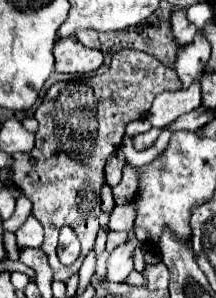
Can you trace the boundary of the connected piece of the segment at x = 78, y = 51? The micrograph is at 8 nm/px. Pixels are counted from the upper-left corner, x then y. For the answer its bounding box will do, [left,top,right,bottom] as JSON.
[53,40,103,74]

